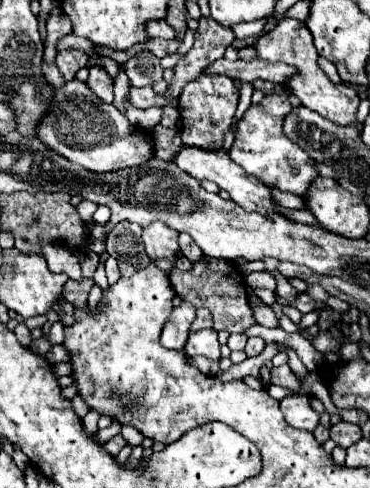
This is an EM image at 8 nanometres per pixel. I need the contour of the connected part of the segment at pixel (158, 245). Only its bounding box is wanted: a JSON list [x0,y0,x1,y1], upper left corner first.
[143,221,191,271]

